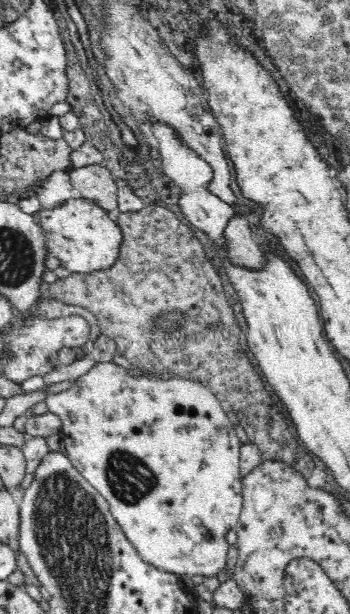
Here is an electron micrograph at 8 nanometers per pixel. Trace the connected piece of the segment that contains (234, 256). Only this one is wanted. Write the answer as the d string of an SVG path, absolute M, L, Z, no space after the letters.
M234 214L223 231L226 240L227 259L232 265L258 271L264 265L264 252L252 237L252 229L246 216Z

